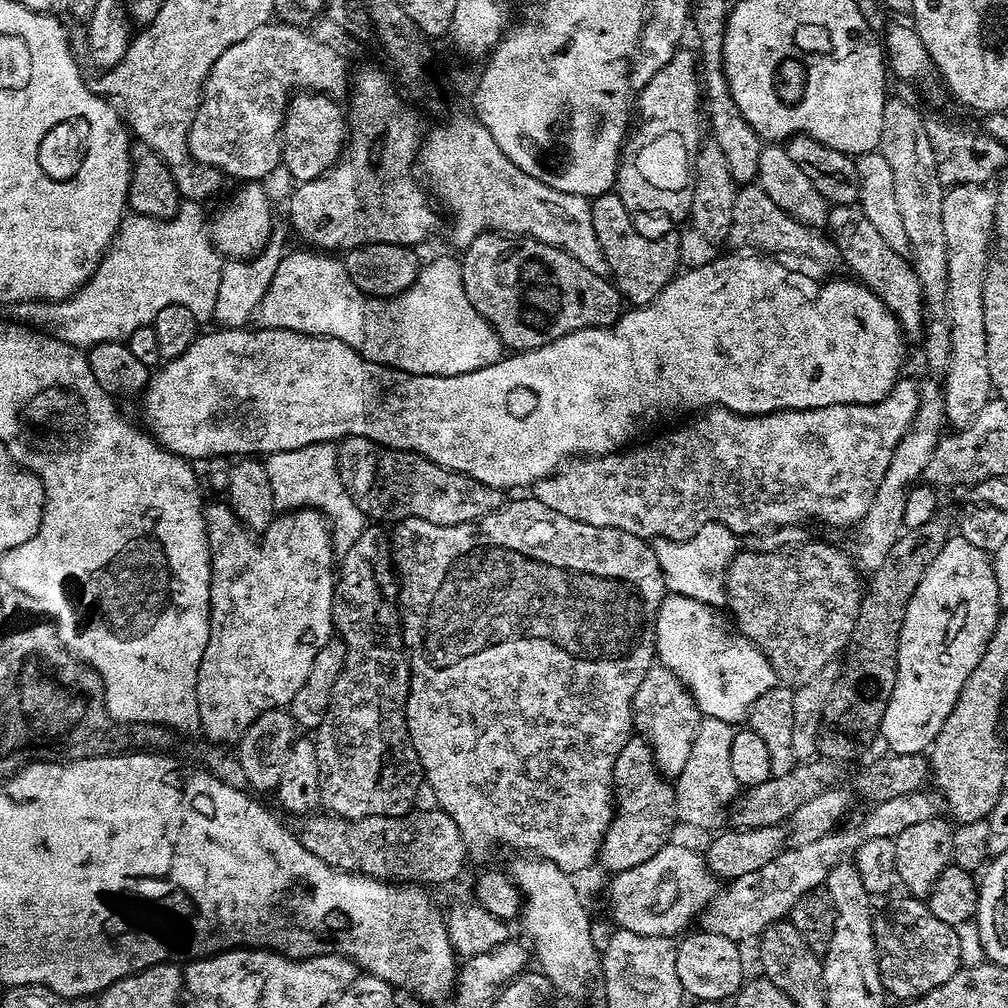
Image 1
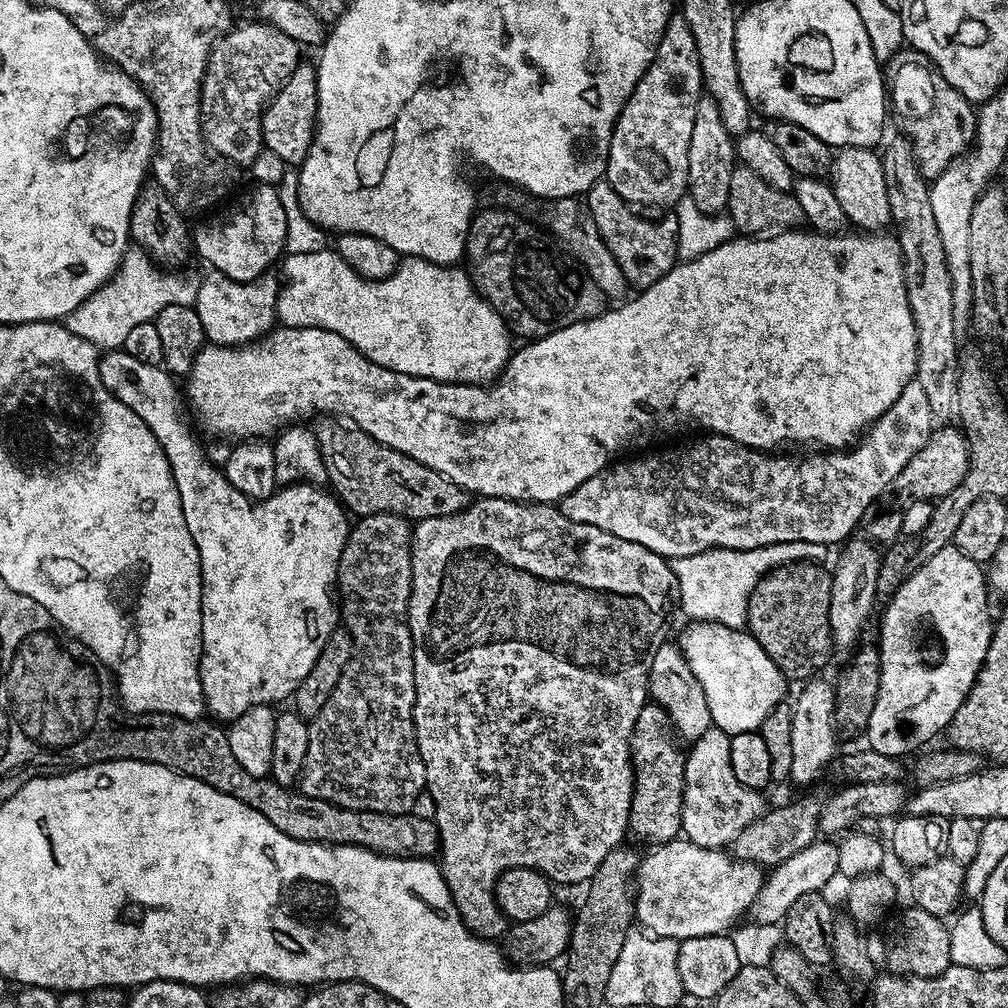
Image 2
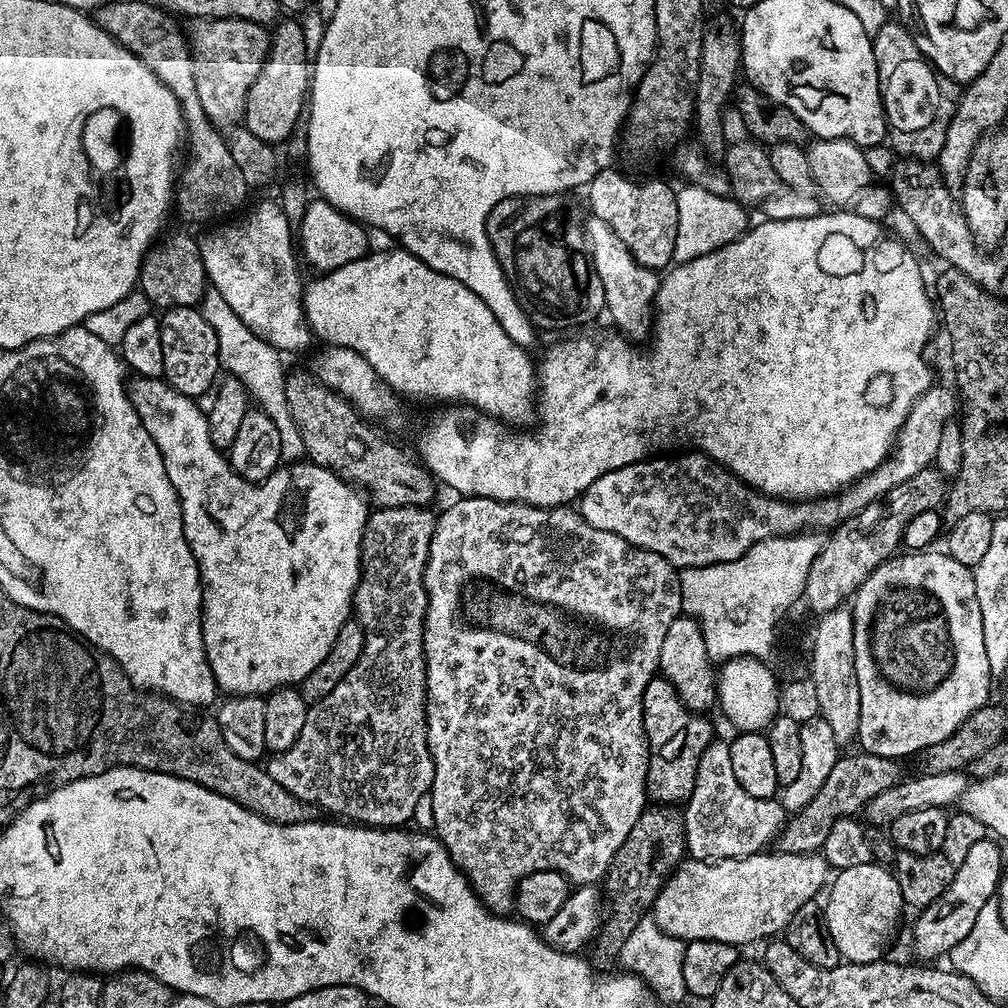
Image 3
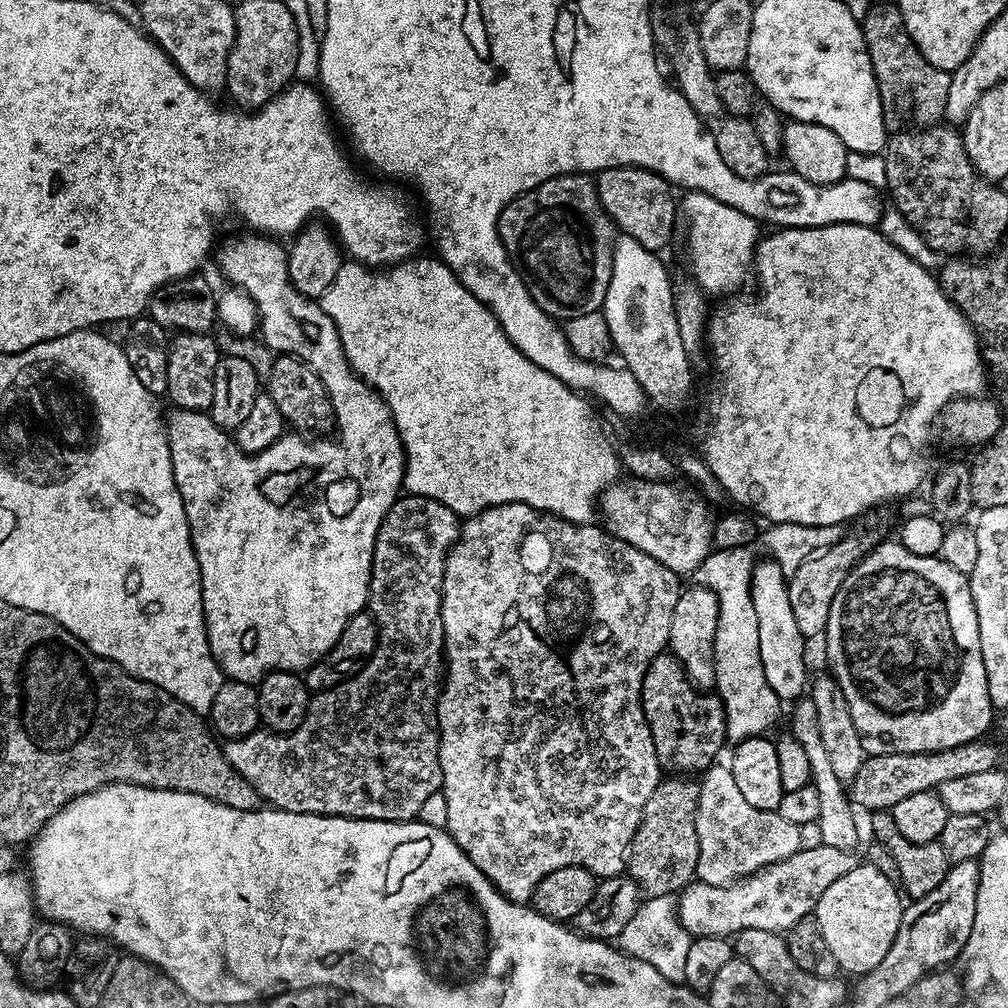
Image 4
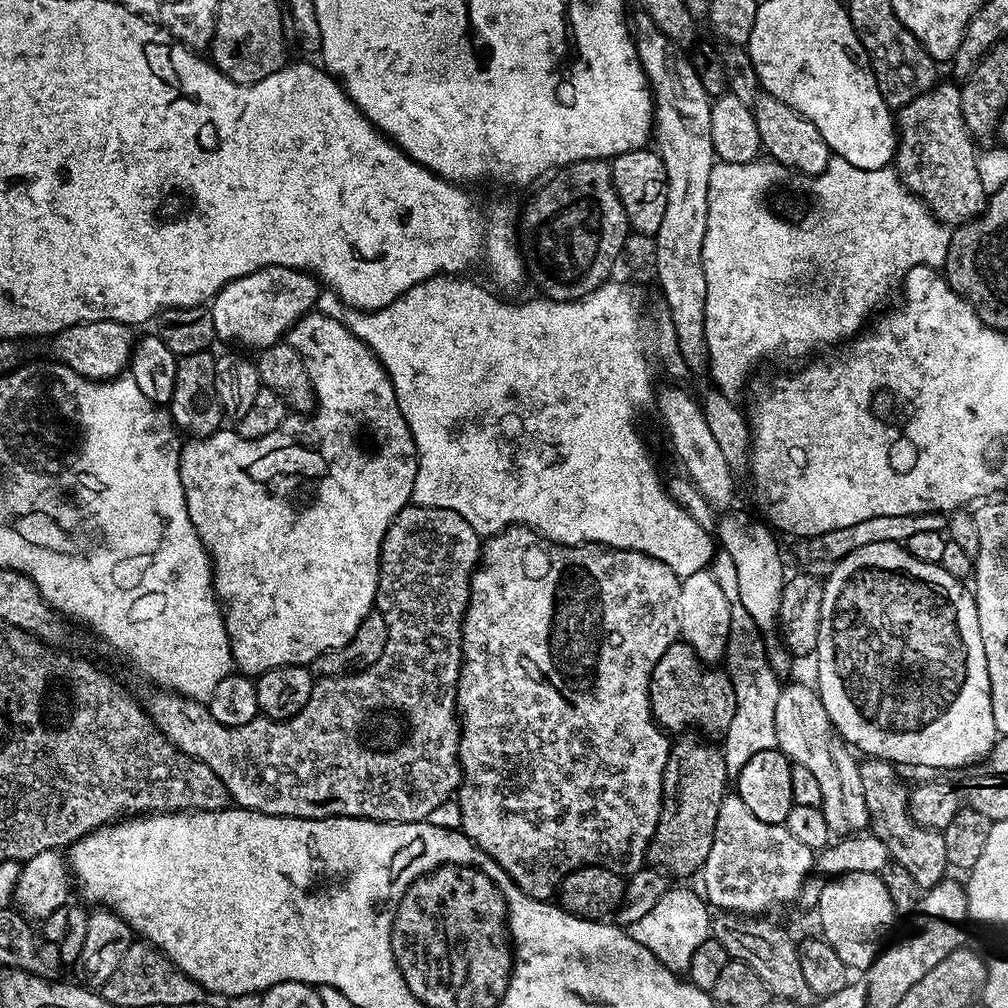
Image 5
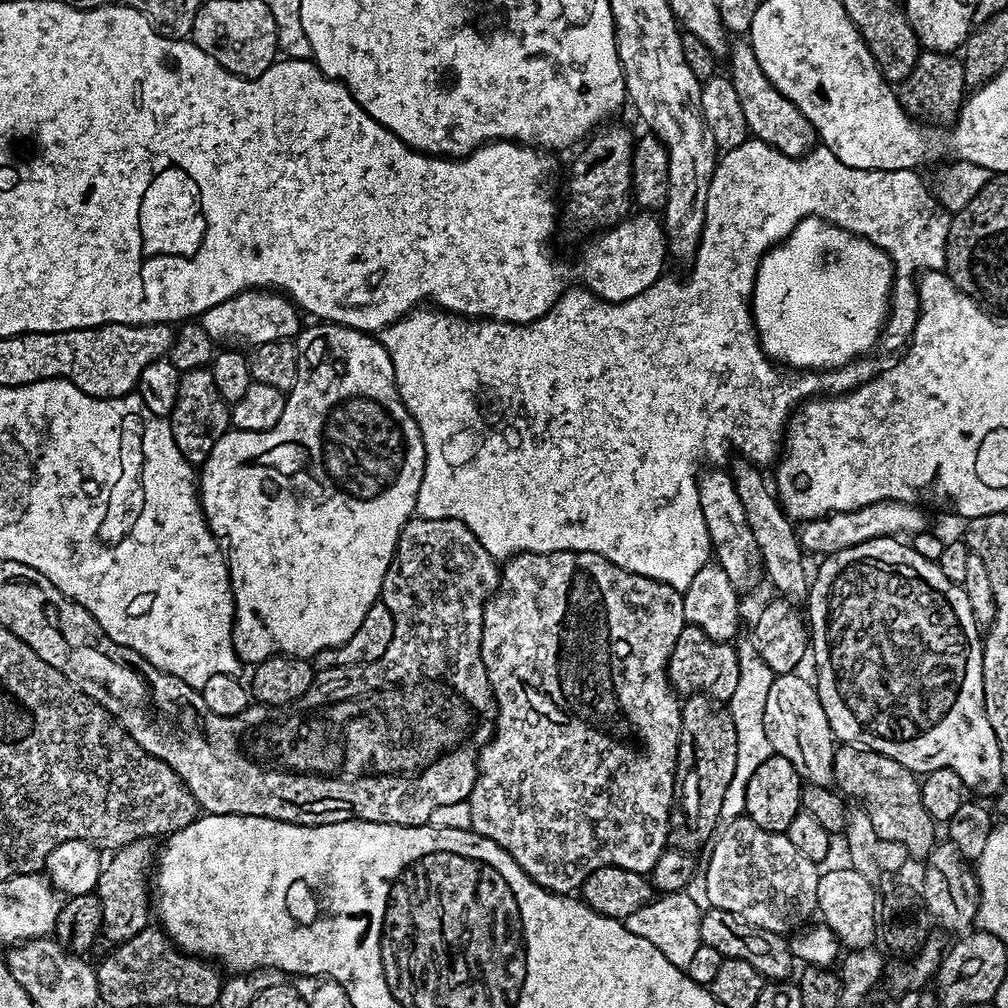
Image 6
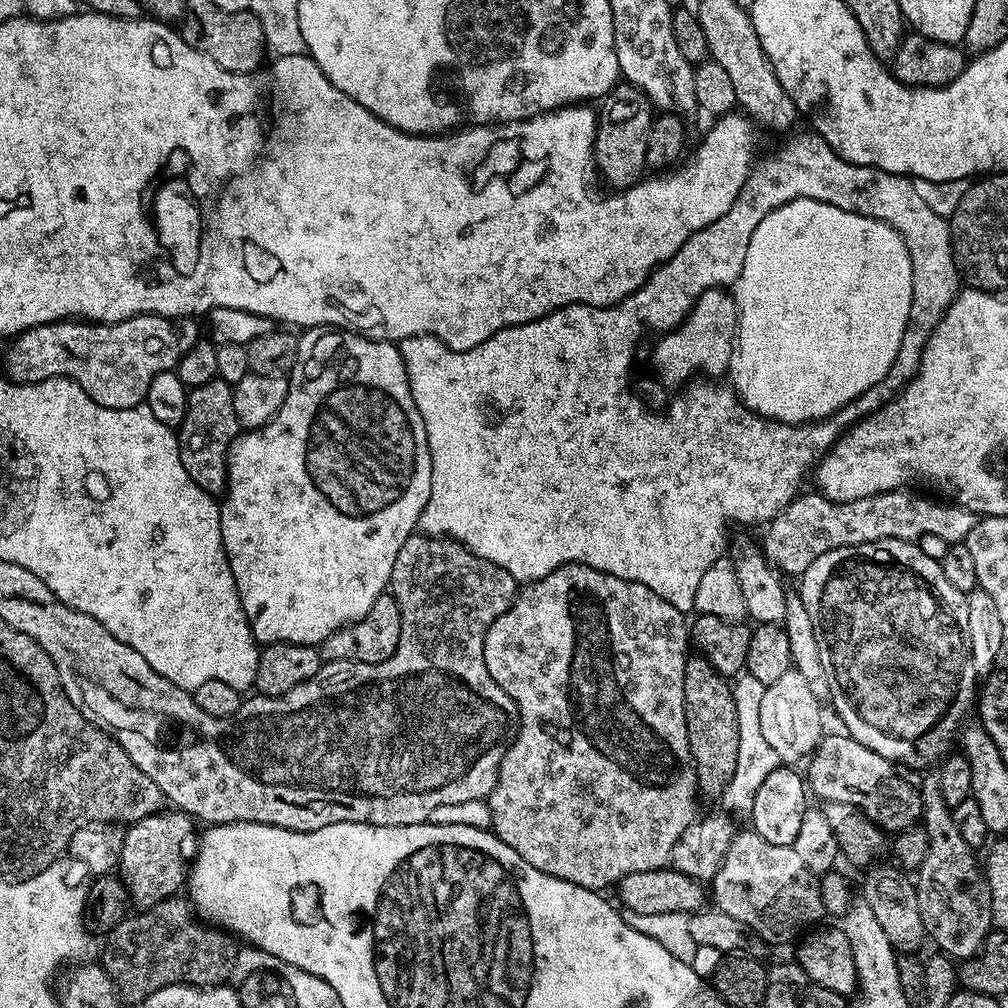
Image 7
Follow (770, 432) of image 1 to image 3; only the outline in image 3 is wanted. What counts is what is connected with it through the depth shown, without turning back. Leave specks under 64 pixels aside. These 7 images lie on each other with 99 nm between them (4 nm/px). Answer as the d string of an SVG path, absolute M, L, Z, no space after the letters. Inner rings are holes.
M933 386L916 399L906 422L900 428L898 443L890 458L883 460L869 476L864 476L855 484L848 485L837 496L816 498L811 502L789 502L784 498L765 496L763 492L749 488L709 456L692 450L675 458L639 460L636 464L627 464L618 470L610 470L602 474L602 478L595 480L578 497L578 511L583 520L590 522L590 526L598 530L606 530L610 534L618 534L637 548L645 548L666 558L677 570L701 568L736 560L742 554L746 554L750 546L771 536L795 536L798 532L809 530L831 530L837 524L847 520L849 516L862 511L867 504L876 503L890 490L894 490L894 486L906 482L906 478L914 478L918 470L924 470L933 465L938 454L942 432L948 422L944 420L950 419L952 411L955 408L957 411L958 408L957 397L951 391L950 393L939 392L938 388Z

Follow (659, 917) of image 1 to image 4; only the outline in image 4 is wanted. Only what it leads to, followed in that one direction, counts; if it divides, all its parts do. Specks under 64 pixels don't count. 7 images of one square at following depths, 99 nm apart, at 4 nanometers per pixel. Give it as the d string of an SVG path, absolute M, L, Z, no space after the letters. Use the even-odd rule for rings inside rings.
M819 842L813 848L801 847L790 858L771 864L753 876L745 876L734 884L710 886L693 882L679 893L676 912L686 931L693 936L735 937L742 930L770 930L787 933L800 920L815 913L816 903L838 878L861 865L861 857L853 850L837 850Z

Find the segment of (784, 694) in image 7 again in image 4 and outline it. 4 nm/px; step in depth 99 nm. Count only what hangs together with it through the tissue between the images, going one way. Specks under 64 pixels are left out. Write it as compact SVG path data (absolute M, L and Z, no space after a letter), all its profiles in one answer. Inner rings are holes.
M801 698L795 701L792 712L792 728L790 734L802 742L806 749L806 755L810 758L810 770L812 771L812 783L818 790L818 818L816 819L815 831L820 831L819 843L826 846L835 846L837 850L853 850L860 840L860 828L856 825L857 809L854 807L846 784L838 780L830 766L829 755L822 744L822 735L818 728L818 713L814 708L814 702L810 698Z

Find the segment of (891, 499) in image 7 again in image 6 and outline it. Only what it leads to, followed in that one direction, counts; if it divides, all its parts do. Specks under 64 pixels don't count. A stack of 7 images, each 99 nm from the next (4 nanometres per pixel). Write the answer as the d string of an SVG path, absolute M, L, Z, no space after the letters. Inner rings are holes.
M897 500L876 502L850 512L831 512L821 520L807 521L799 529L798 535L805 553L820 552L821 557L830 556L838 550L846 550L850 546L858 546L867 540L895 536L911 538L929 527L928 520L924 517L925 509L915 504L903 504Z

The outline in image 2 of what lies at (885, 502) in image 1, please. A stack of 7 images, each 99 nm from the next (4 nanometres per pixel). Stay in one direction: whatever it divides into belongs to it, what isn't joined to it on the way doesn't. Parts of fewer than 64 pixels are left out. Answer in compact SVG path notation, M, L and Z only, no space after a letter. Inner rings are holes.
M849 539L844 545L836 568L832 570L830 598L830 626L833 647L837 653L851 653L857 647L862 628L872 612L875 598L878 598L877 580L882 559L879 547L869 539Z

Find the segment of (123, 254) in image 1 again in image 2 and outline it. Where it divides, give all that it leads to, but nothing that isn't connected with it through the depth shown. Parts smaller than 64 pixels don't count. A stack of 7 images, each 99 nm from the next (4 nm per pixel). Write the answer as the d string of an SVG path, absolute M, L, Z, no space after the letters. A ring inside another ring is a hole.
M139 246L129 247L116 273L66 317L70 334L86 338L86 342L101 350L123 349L130 330L141 322L155 321L156 315L166 310L166 306L193 306L199 290L197 277L182 273L159 267Z

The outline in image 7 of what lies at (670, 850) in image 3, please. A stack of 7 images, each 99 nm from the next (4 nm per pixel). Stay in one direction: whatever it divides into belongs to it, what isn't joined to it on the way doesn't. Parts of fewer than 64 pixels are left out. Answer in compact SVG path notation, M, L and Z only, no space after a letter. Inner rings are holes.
M689 655L684 671L684 713L686 730L696 761L696 782L701 793L723 797L724 788L738 762L738 710L732 693L733 685L714 670L703 655Z

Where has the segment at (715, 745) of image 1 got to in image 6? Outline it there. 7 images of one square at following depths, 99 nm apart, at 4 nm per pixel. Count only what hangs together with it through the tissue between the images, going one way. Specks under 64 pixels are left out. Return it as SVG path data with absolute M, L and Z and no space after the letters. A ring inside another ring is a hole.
M743 815L719 829L711 848L708 869L702 872L711 907L730 910L730 914L738 914L738 918L762 930L781 934L791 933L813 919L822 872L806 854L797 850L787 834L762 830L762 826Z

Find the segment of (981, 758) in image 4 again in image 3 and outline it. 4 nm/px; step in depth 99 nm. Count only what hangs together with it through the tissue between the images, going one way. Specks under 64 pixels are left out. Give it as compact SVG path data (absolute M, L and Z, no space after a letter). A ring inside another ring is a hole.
M857 751L857 756L841 755L834 762L834 770L830 770L830 778L822 782L822 790L802 806L800 812L793 812L774 841L777 852L786 854L819 853L826 842L826 834L836 820L855 817L863 813L864 807L882 790L890 790L890 786L899 784L902 773L895 759L890 756L875 756L869 752Z

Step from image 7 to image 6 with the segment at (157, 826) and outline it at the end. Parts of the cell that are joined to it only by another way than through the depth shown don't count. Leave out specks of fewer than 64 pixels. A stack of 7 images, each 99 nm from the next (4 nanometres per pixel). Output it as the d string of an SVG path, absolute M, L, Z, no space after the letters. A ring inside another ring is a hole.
M147 839L135 840L115 849L100 872L95 894L102 906L103 939L115 946L149 927L150 916L150 873L154 868L154 848Z

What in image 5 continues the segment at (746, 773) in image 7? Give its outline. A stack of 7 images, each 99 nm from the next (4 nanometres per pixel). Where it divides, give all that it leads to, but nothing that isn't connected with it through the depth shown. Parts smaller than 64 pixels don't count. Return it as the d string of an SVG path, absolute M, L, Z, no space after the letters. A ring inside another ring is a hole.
M723 550L717 552L710 565L710 571L718 586L722 586L726 598L732 601L726 671L732 678L732 685L736 687L736 709L734 722L730 722L727 732L722 737L722 751L728 775L734 778L742 770L742 766L746 766L746 762L750 762L750 758L758 754L758 750L770 750L776 747L774 710L778 707L782 680L768 665L766 644L765 641L760 641L763 640L762 633L756 629L754 618L746 614L746 606L742 606L742 602L738 600L738 570L734 568L734 558L730 558L730 554Z

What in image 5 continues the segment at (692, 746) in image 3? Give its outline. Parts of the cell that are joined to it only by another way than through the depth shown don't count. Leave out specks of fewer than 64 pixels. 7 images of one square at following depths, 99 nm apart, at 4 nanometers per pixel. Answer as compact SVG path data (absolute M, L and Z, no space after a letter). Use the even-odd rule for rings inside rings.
M683 642L666 646L666 654L662 654L662 658L658 658L652 671L648 693L650 694L652 717L656 719L656 723L664 729L665 733L684 732L687 728L705 728L710 735L716 736L712 738L720 738L727 732L730 722L734 722L736 687L732 685L731 676L719 667L706 666L696 657L695 650Z

